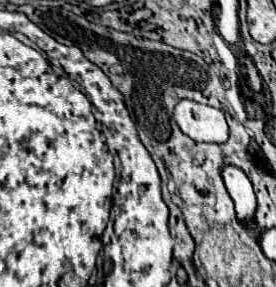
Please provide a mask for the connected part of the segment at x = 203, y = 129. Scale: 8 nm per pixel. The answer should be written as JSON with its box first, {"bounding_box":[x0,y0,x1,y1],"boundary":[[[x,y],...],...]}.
{"bounding_box":[173,99,229,143],"boundary":[[[181,99],[175,105],[173,117],[181,127],[181,131],[189,135],[193,141],[225,143],[229,137],[229,127],[221,109],[201,105],[197,101]]]}

